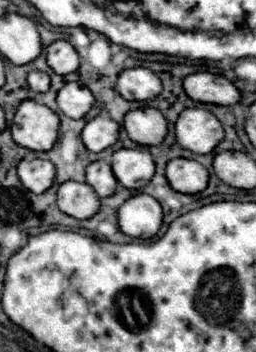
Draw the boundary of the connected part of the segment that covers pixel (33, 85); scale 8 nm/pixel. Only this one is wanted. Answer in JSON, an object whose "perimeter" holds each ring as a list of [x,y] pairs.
{"perimeter":[[[30,71],[28,73],[28,87],[32,91],[38,91],[38,93],[44,93],[50,89],[50,77],[42,71]]]}

